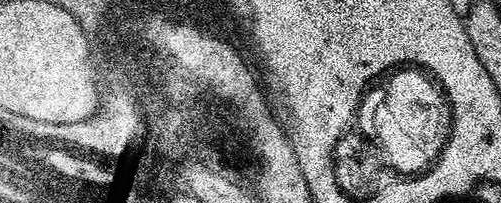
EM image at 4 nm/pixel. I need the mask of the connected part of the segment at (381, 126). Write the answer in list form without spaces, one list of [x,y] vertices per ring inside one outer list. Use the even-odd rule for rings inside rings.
[[[400,68],[394,73],[384,86],[371,87],[362,96],[356,120],[361,130],[380,146],[383,160],[392,169],[404,176],[414,176],[428,170],[446,145],[448,103],[437,83],[423,71]]]

